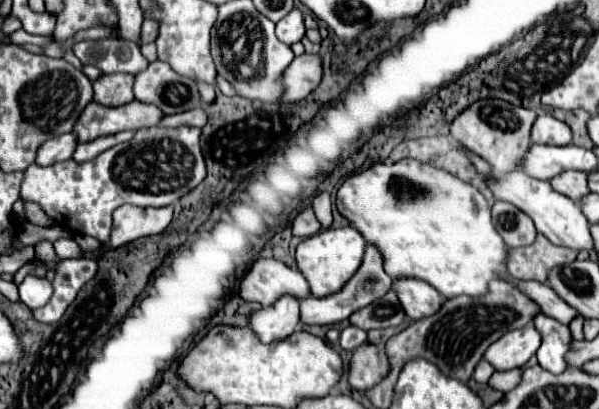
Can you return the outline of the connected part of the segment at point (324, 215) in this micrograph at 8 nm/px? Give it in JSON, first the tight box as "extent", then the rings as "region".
{"extent":[312,192,332,228],"region":[[[320,192],[312,198],[312,206],[316,212],[316,218],[322,222],[322,228],[328,228],[332,224],[332,204],[330,204],[330,194]]]}

